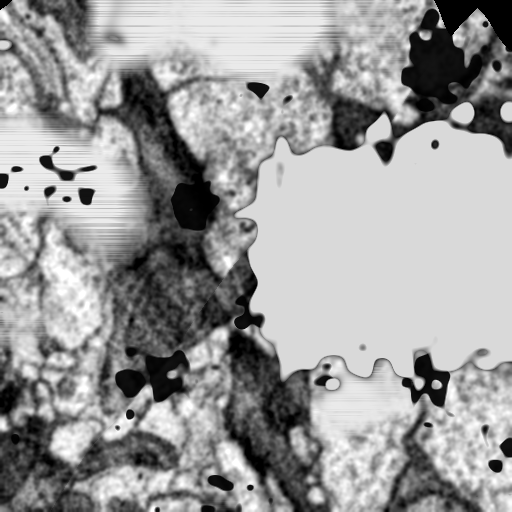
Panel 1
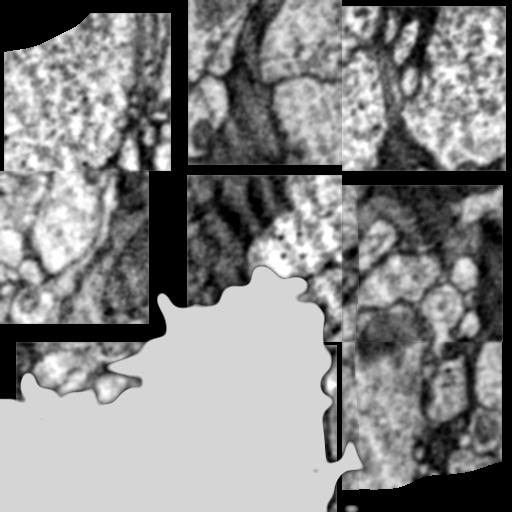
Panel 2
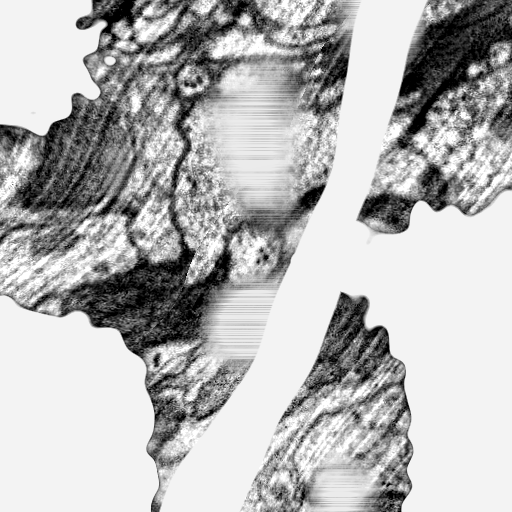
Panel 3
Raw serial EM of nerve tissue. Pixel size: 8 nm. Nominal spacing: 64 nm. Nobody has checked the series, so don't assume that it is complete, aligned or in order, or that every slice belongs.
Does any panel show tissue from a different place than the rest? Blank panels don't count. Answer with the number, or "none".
none

